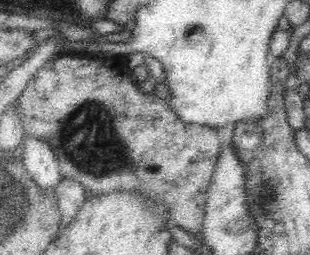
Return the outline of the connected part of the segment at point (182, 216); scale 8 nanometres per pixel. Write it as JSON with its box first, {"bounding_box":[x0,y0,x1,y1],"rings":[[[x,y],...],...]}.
{"bounding_box":[17,53,222,238],"rings":[[[64,53],[47,61],[44,63],[44,67],[38,69],[35,75],[32,76],[32,79],[17,99],[17,110],[21,115],[24,133],[36,139],[43,139],[52,146],[52,151],[59,163],[59,171],[63,177],[77,179],[87,191],[93,192],[94,195],[111,192],[132,192],[132,194],[140,194],[140,196],[152,198],[156,204],[164,204],[166,210],[172,213],[172,215],[168,215],[172,224],[182,227],[188,233],[192,233],[199,238],[200,233],[203,231],[205,204],[211,185],[210,179],[212,179],[214,166],[216,161],[218,161],[218,155],[220,155],[220,147],[222,147],[222,142],[218,138],[218,129],[208,125],[180,121],[178,116],[171,110],[166,99],[158,98],[155,93],[147,95],[138,90],[138,85],[135,84],[132,70],[128,68],[128,65],[126,63],[126,55],[118,57],[118,59],[114,59],[111,56],[110,59],[106,59],[106,55],[94,56]]]}

